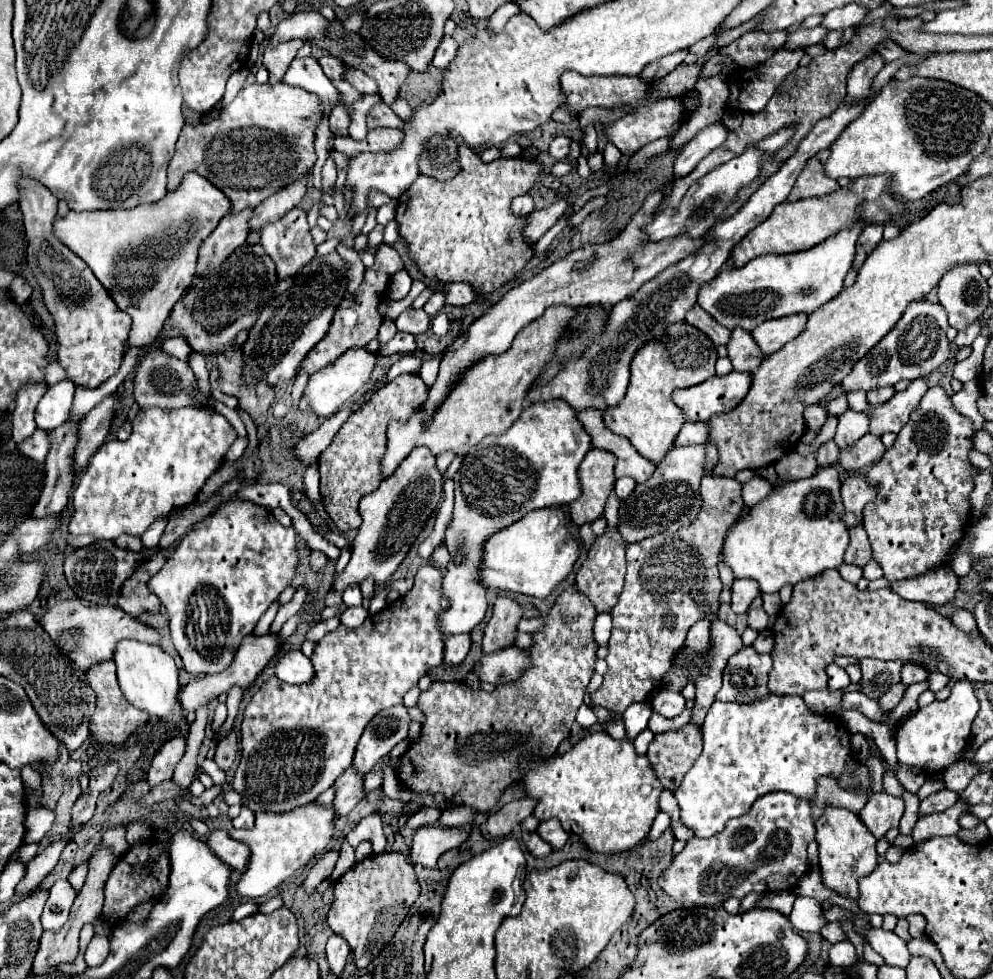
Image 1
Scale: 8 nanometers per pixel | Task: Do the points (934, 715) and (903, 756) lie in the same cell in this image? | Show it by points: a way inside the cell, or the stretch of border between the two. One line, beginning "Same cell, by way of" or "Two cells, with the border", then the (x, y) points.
Same cell, by way of (904, 740)

